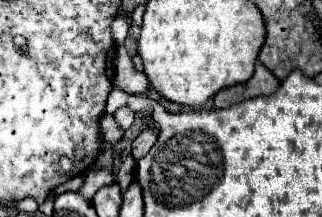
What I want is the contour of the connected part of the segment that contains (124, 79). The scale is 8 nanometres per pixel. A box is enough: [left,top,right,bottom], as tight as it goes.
[115,46,149,94]

